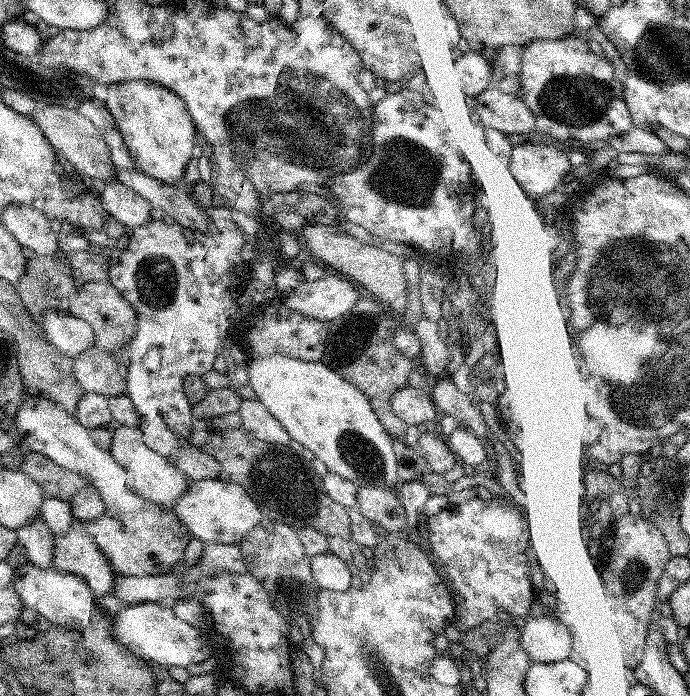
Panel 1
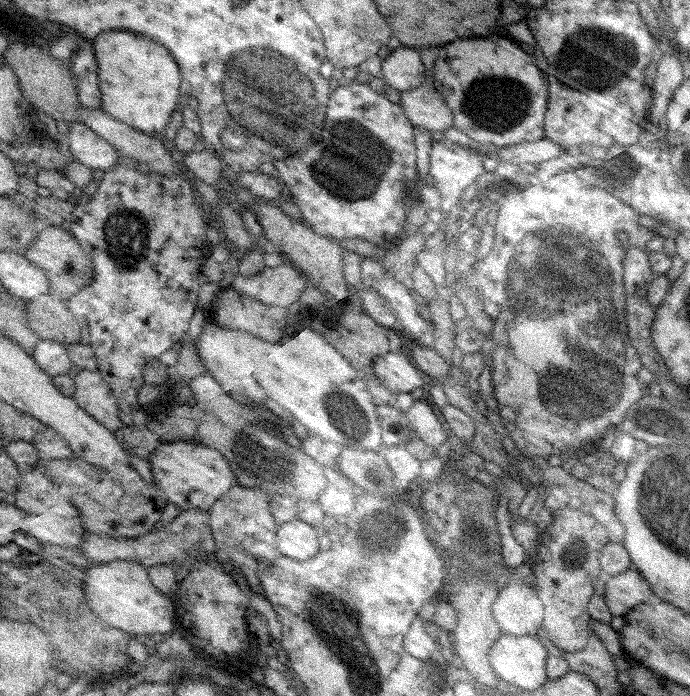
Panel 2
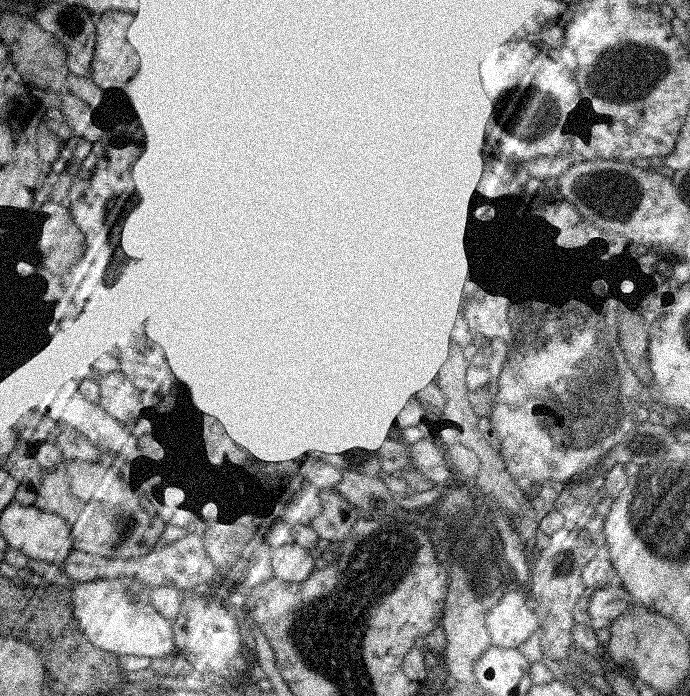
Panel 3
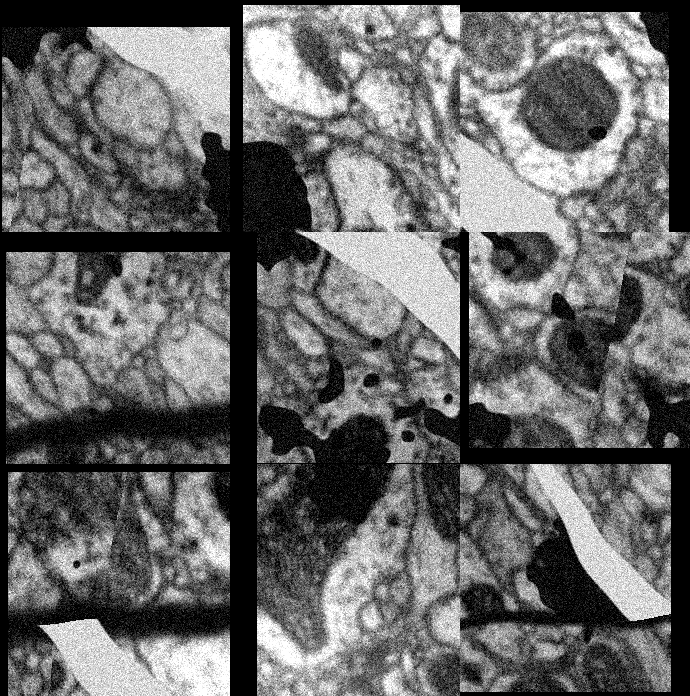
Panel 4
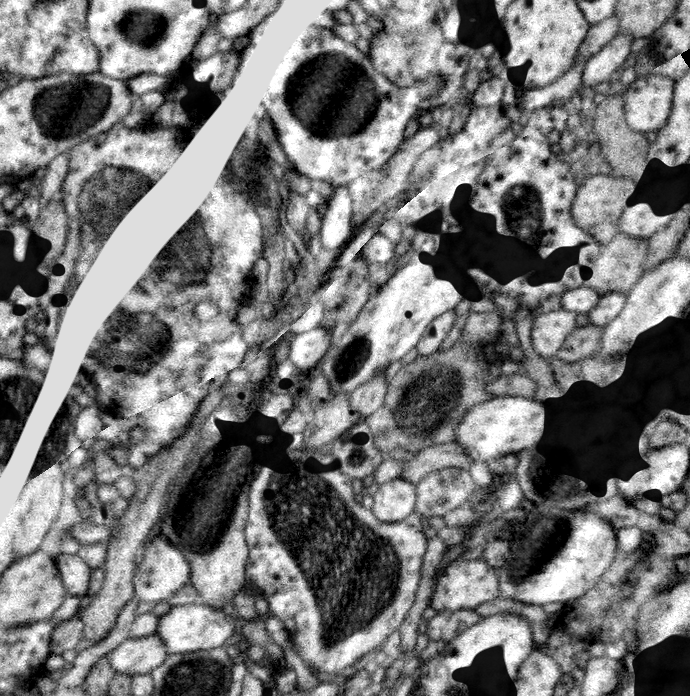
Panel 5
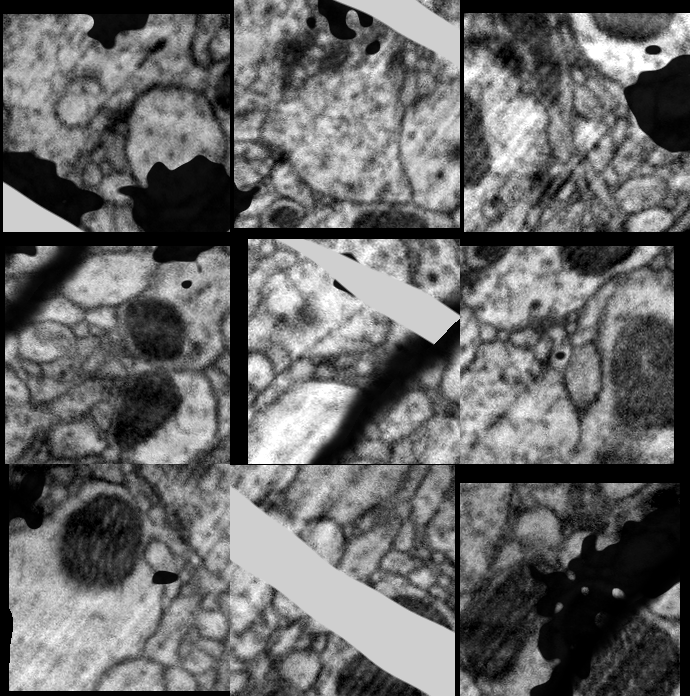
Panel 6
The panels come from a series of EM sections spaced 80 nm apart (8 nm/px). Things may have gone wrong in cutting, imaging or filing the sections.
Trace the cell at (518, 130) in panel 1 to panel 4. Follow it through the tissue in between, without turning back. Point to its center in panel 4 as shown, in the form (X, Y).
(643, 48)

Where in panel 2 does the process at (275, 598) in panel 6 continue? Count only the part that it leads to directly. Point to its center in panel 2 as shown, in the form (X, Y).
(402, 69)

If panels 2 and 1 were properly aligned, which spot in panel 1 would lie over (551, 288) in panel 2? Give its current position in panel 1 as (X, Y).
(633, 292)

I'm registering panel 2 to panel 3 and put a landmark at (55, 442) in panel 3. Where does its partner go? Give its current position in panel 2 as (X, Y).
(29, 437)

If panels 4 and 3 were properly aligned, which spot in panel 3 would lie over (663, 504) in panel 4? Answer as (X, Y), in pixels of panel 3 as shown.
(492, 335)

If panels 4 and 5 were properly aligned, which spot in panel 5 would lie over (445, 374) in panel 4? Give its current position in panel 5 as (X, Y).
(469, 122)

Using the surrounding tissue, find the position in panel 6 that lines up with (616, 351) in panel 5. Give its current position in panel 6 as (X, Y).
(443, 419)

